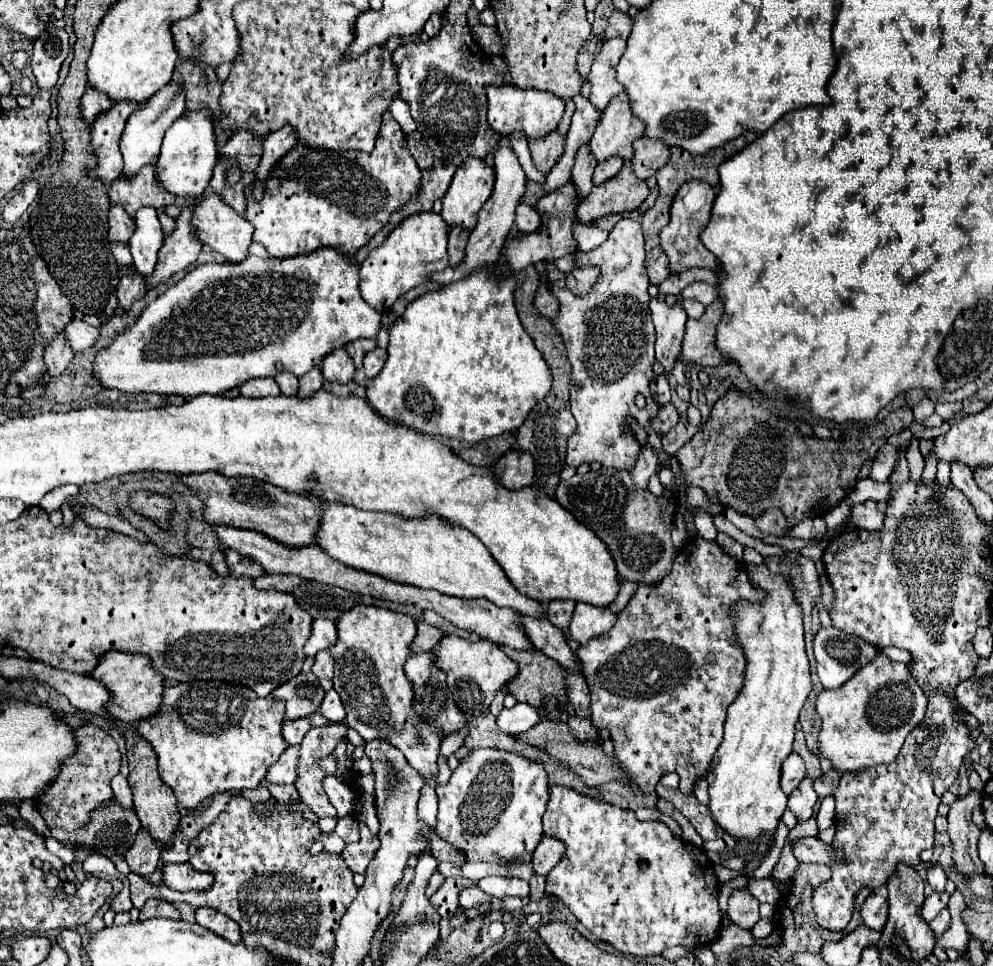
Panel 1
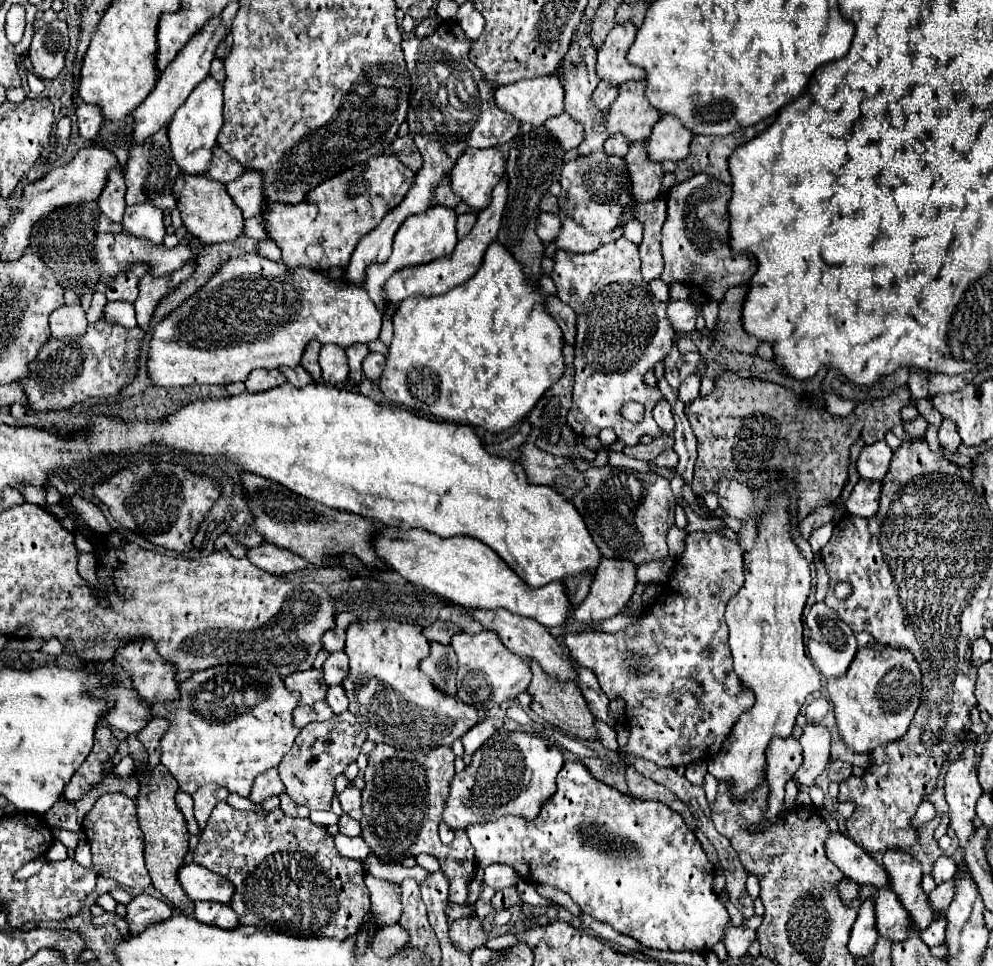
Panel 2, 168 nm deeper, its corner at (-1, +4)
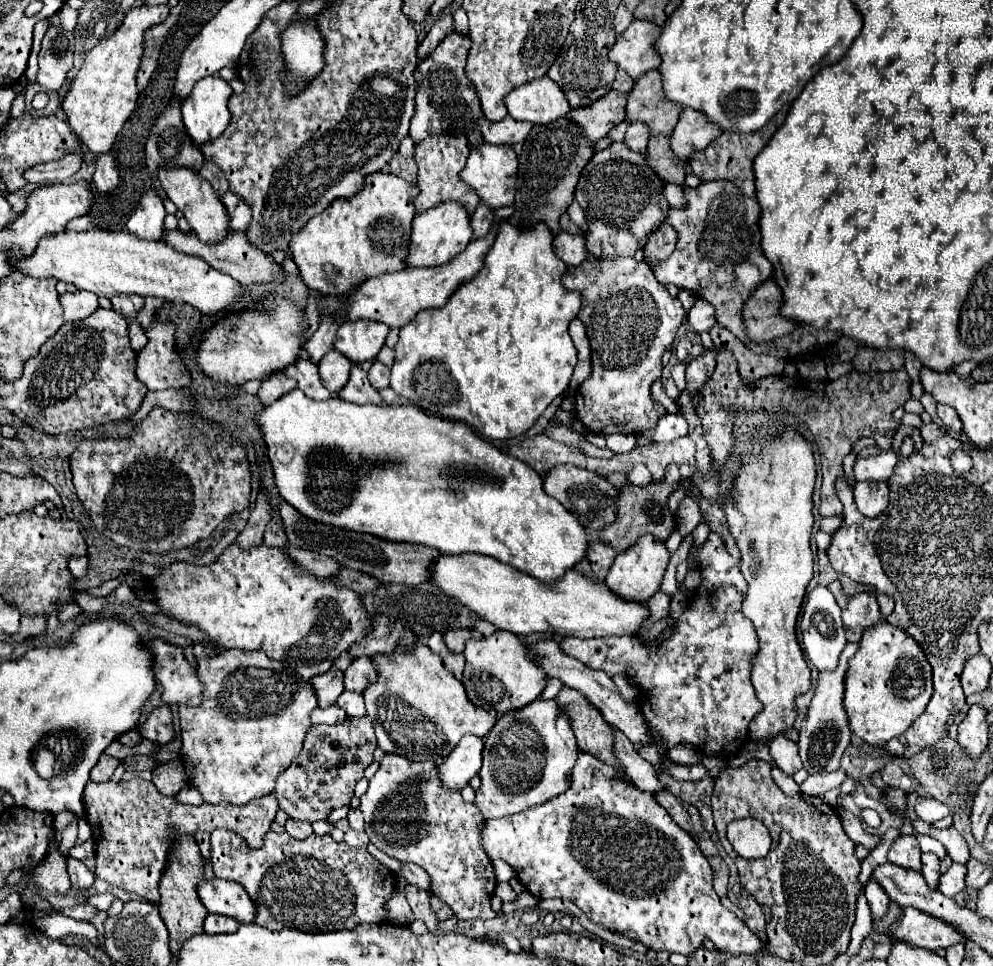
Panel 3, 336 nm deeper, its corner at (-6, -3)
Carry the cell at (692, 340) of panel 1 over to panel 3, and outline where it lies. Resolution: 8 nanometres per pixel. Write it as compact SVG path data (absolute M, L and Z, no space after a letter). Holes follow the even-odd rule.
M767 278L755 294L743 306L743 320L751 340L765 344L779 336L791 334L797 326L795 320L781 316L779 308L783 300L783 292L773 278Z

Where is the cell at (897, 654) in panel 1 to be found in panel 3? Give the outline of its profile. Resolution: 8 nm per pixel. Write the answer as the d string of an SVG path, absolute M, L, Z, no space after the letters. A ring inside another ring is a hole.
M847 644L843 650L843 656L839 656L839 668L831 672L817 672L817 682L813 688L813 698L807 710L807 716L803 720L803 726L799 730L799 756L803 760L803 766L809 774L827 774L839 768L841 756L845 748L851 744L851 728L847 724L847 712L843 708L843 680L847 672L849 658L857 652L857 644Z

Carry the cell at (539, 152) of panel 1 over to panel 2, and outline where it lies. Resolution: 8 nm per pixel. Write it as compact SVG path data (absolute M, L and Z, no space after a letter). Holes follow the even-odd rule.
M562 113L558 117L548 119L546 129L550 129L550 133L554 133L554 137L558 137L558 143L562 145L564 151L576 149L584 139L582 125L576 123L568 113Z

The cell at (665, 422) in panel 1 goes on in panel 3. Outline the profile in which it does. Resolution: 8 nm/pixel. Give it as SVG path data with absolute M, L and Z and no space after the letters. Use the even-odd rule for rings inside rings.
M705 350L687 364L687 390L697 394L715 370L715 350Z

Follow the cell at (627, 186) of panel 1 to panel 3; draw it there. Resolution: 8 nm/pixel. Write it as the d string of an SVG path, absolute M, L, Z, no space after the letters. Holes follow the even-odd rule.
M665 134L651 136L647 146L647 160L663 182L675 182L675 184L685 182L685 160L675 156L675 152L671 150L669 136Z

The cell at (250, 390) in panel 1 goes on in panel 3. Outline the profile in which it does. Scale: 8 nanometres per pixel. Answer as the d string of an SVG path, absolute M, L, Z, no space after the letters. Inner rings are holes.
M273 374L271 378L267 378L267 380L261 384L261 388L259 388L259 398L261 398L261 402L263 402L265 406L269 406L271 402L279 400L283 394L287 394L287 392L291 392L291 390L295 390L295 388L297 388L295 380L287 378L285 374Z

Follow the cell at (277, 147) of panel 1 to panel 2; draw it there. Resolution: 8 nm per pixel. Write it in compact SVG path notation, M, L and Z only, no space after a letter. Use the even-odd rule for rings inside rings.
M246 171L236 181L230 181L226 185L226 191L234 199L234 203L242 209L244 219L258 217L262 207L262 173Z

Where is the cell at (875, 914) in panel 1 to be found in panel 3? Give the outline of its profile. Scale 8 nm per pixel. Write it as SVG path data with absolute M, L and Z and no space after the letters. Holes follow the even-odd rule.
M903 908L903 918L893 926L895 938L929 950L947 948L951 944L963 942L963 936L951 928L951 924L941 924L943 920L935 920L925 912L915 908Z

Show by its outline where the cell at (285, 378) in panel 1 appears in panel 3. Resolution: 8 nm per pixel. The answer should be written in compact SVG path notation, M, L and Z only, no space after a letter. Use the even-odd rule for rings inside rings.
M297 360L295 364L291 364L291 368L285 368L285 376L295 378L299 382L299 390L303 390L309 398L313 400L329 400L331 392L323 386L319 374L317 374L317 366L311 364L311 360Z

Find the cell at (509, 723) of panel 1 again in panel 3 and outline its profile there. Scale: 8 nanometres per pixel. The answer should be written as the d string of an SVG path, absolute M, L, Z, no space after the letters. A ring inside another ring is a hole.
M471 734L463 736L455 750L439 764L439 780L443 780L443 788L463 790L481 768L481 750L481 738Z

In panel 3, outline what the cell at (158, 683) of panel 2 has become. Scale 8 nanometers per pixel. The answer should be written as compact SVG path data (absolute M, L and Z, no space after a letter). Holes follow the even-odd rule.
M155 638L147 644L155 652L155 664L153 672L157 682L165 688L163 702L165 704L189 704L199 706L203 684L197 676L197 670L193 664L187 662L183 648L169 644L161 638Z

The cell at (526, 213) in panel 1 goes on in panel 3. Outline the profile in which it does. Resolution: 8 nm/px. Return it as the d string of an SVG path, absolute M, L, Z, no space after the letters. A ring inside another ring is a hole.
M567 232L557 234L553 240L555 254L569 266L579 266L579 264L591 260L591 254L585 248L585 238L583 238L583 242L581 242L581 238L583 236L579 236L579 234L567 234Z

